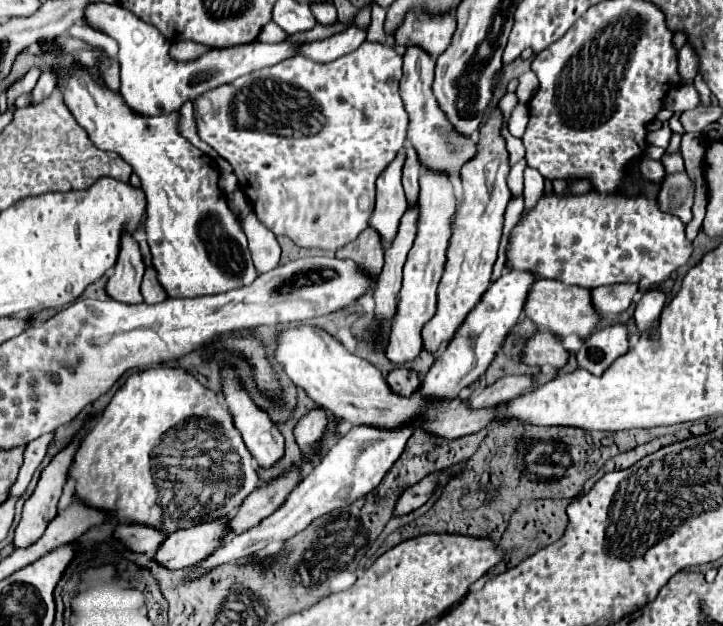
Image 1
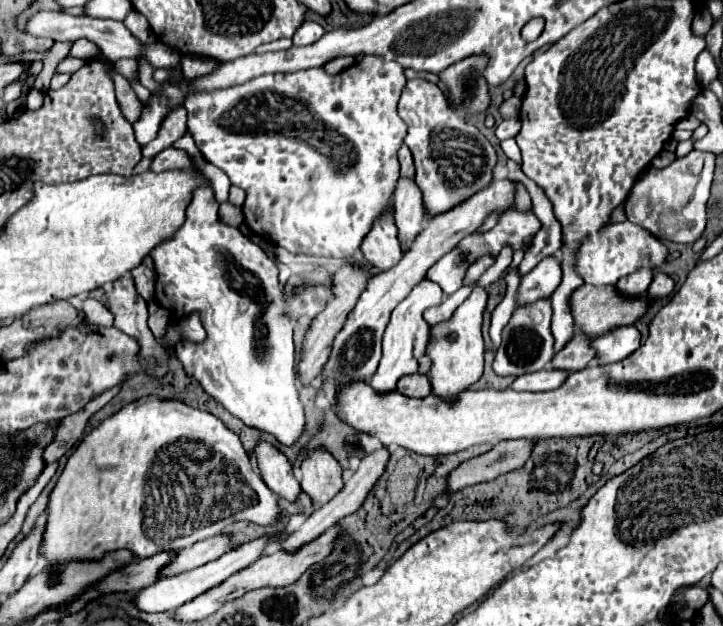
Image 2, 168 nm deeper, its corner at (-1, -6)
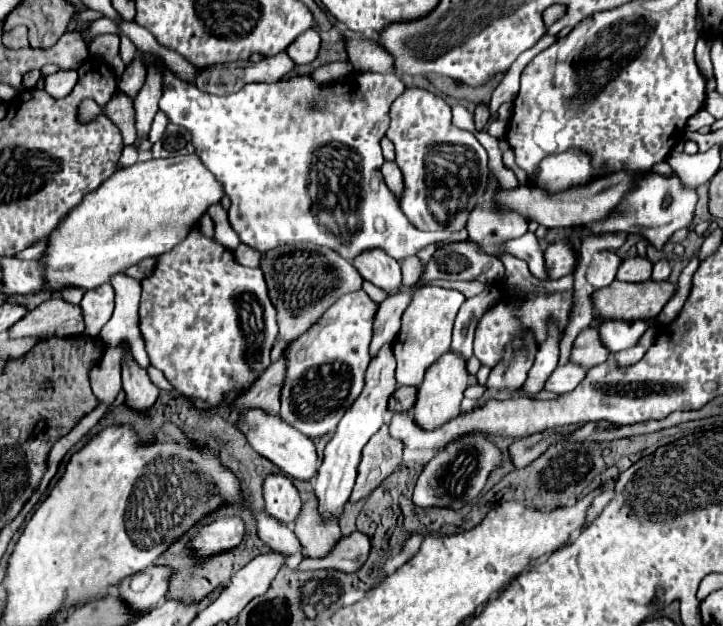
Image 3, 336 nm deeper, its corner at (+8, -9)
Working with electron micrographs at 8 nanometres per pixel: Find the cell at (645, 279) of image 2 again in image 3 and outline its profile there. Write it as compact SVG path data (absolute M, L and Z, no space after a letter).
M627 257L623 261L623 267L617 273L619 281L627 281L627 283L643 283L647 279L651 279L651 261L643 259L643 257Z

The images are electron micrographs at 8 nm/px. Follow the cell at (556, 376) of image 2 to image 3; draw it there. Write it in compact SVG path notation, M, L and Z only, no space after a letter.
M567 363L563 367L557 367L555 373L549 375L549 379L545 381L543 389L545 391L551 391L551 393L567 393L567 391L573 391L583 375L585 375L585 367L579 367L579 365L573 365L573 363Z

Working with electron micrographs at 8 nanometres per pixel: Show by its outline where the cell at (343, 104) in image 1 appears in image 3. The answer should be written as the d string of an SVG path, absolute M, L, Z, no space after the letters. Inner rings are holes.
M139 51L137 57L145 65L159 67L163 75L163 97L159 109L173 125L191 131L195 153L231 199L229 221L241 243L251 245L257 251L269 251L281 245L315 243L337 251L347 261L355 259L359 251L381 247L401 261L427 245L445 239L467 239L465 229L419 231L413 227L383 181L381 165L385 159L379 141L389 127L391 103L405 91L403 81L395 73L353 71L347 79L333 83L319 83L311 73L303 73L283 77L277 83L247 83L241 91L219 97L199 91L193 83L183 81L153 53ZM355 221L359 221L359 227L351 229Z

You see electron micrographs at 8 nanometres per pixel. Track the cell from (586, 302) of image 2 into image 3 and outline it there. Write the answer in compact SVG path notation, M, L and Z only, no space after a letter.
M613 281L609 287L597 289L591 295L593 307L595 307L595 317L599 317L601 321L607 319L621 319L621 321L649 321L653 317L657 317L663 309L663 305L669 301L669 297L675 293L675 285L671 285L669 281L663 283L655 283L655 281L645 281L645 283L623 283L623 281Z

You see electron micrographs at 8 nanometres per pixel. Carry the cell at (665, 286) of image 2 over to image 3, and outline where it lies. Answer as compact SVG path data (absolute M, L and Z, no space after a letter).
M659 261L659 263L653 265L653 275L651 275L651 279L653 279L653 281L665 281L665 279L669 277L669 273L671 273L669 263L667 263L667 261Z

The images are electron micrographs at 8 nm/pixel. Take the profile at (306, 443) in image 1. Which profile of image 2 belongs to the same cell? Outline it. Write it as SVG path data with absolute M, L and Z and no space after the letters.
M314 450L300 466L302 490L312 498L312 506L318 508L332 500L344 486L342 466L326 450Z

